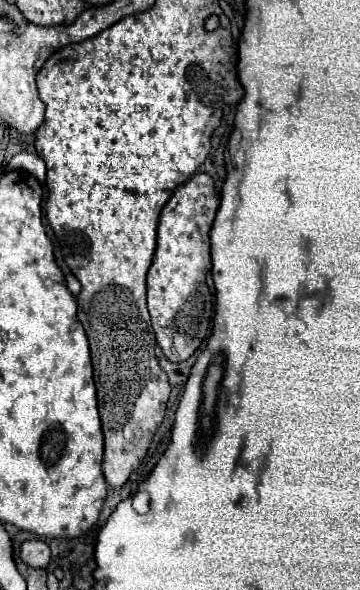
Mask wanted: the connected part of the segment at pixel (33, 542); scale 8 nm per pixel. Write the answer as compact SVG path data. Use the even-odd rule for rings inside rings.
M30 539L30 541L24 541L22 547L20 547L20 559L34 567L34 569L46 569L52 555L50 555L50 547L40 541L40 539Z

